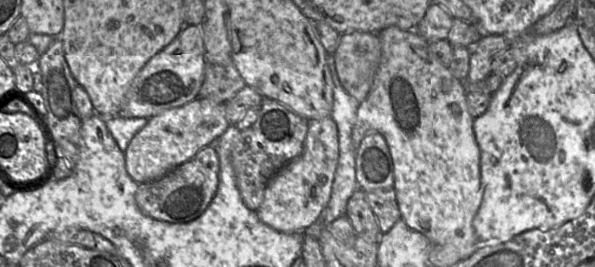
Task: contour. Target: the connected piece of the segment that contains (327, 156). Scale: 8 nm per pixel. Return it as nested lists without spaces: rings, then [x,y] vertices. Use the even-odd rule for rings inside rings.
[[[332,117],[309,120],[302,154],[288,162],[268,182],[263,202],[256,210],[266,225],[283,233],[304,232],[321,220],[332,191],[339,159],[338,129]]]

